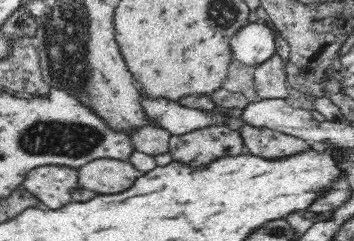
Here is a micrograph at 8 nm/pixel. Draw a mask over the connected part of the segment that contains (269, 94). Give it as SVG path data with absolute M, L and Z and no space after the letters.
M276 52L257 65L254 79L257 99L283 99L289 93L285 66Z

